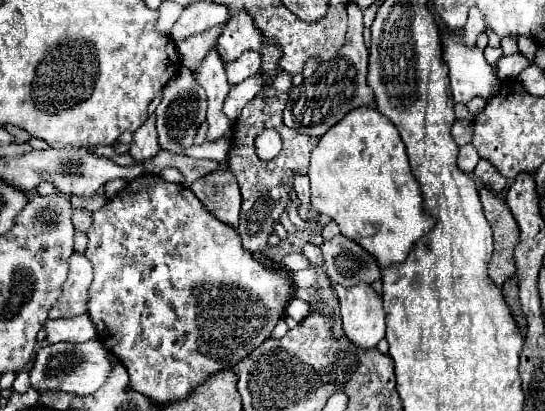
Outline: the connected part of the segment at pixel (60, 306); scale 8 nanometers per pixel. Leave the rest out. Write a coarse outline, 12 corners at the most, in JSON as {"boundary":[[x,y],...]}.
{"boundary":[[73,252],[61,298],[49,318],[87,312],[91,262]]}

